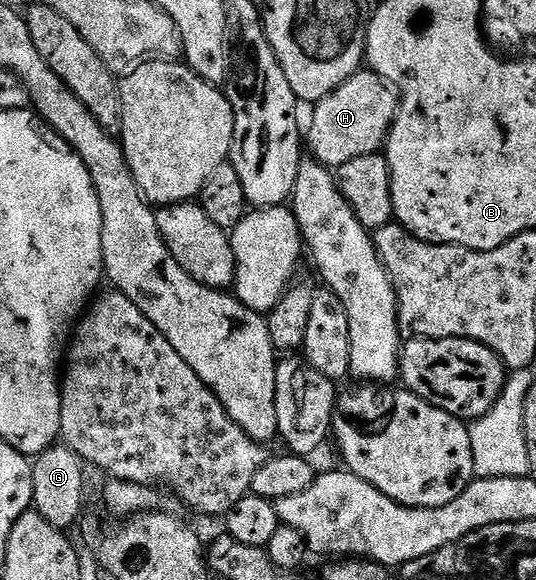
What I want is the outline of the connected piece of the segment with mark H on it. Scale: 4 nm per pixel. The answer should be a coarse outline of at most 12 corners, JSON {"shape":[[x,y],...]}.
{"shape":[[361,69],[311,108],[306,147],[335,169],[377,154],[398,95]]}

